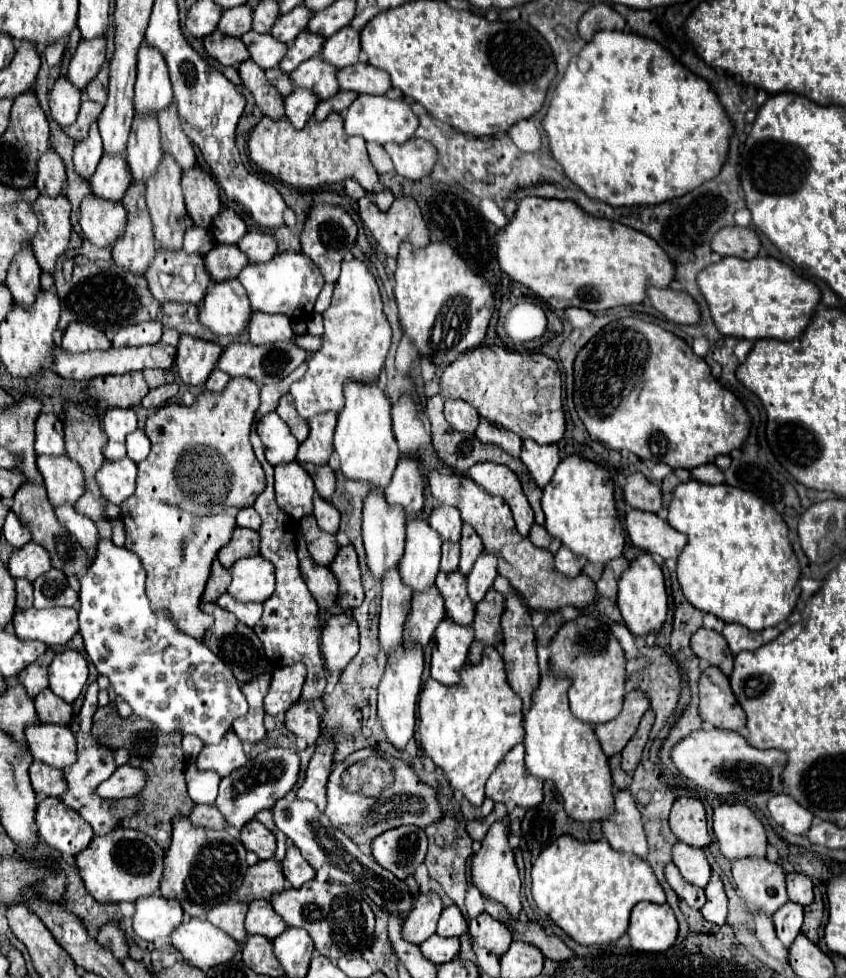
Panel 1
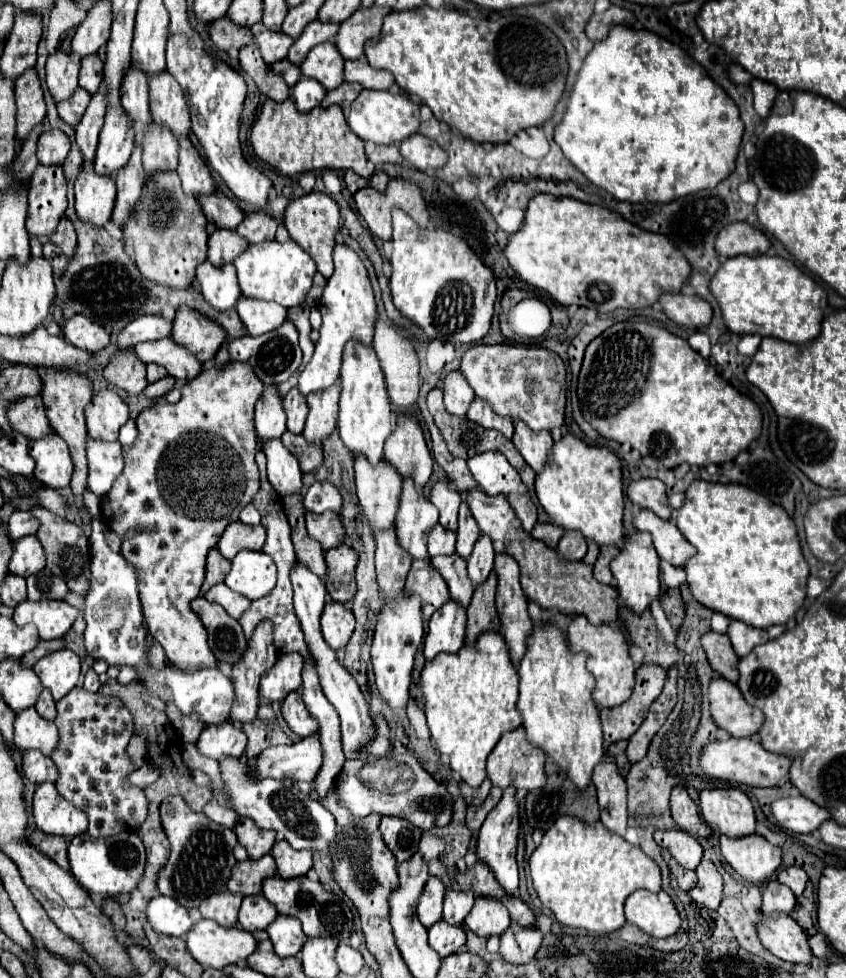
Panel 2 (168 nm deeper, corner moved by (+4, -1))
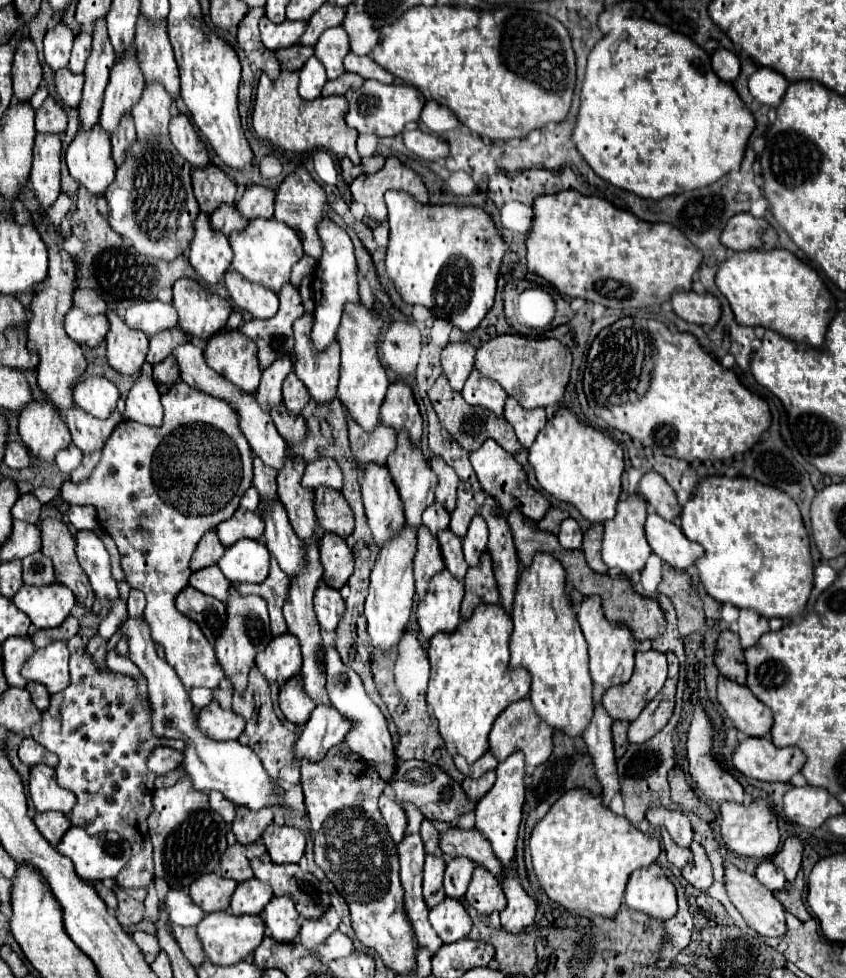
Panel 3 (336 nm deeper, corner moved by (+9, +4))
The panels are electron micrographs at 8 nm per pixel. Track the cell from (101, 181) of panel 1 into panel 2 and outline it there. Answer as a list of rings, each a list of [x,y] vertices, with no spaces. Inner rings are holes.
[[[109,108],[105,114],[105,126],[99,136],[99,148],[95,154],[95,174],[113,178],[117,170],[127,166],[133,152],[131,122],[123,114],[123,108]]]

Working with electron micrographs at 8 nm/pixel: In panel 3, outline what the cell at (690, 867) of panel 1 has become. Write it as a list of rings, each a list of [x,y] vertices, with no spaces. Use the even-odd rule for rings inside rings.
[[[648,809],[646,811],[646,819],[650,821],[650,825],[658,827],[664,825],[670,833],[670,837],[674,841],[678,841],[678,845],[688,847],[692,843],[692,827],[690,827],[690,819],[682,813],[682,811],[674,811],[674,809]]]

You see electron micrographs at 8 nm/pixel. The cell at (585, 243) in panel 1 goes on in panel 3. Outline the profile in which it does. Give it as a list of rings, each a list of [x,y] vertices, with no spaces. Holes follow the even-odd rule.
[[[572,189],[542,195],[534,201],[534,225],[528,231],[526,249],[528,269],[552,283],[562,295],[570,299],[582,297],[610,309],[662,305],[670,301],[672,293],[692,289],[692,277],[702,263],[702,251],[694,249],[686,235],[670,223],[646,223],[606,199],[586,197]]]

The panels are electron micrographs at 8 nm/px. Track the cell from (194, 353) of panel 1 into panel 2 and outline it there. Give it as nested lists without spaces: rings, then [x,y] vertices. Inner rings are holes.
[[[179,306],[177,316],[173,320],[171,338],[179,346],[191,350],[191,354],[195,354],[197,360],[205,364],[215,358],[219,346],[225,342],[227,336],[221,326],[207,320],[199,312],[187,306]]]

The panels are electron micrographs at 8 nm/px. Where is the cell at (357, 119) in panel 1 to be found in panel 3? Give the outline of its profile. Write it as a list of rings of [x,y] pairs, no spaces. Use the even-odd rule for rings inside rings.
[[[368,79],[360,89],[346,93],[346,99],[350,103],[346,123],[358,133],[372,133],[376,137],[400,135],[408,123],[420,119],[420,111],[426,103],[424,95],[410,85],[384,85],[374,79]]]

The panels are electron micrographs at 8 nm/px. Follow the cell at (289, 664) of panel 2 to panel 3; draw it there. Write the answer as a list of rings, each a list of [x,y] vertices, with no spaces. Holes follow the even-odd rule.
[[[290,633],[274,637],[270,645],[266,645],[262,653],[258,653],[256,665],[268,681],[288,681],[302,667],[298,639],[290,637]]]

